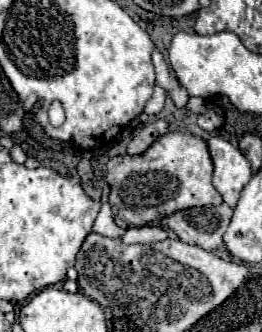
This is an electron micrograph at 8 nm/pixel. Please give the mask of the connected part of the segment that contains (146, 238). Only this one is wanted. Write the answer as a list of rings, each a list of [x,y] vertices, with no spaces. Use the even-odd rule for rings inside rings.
[[[129,228],[121,236],[125,244],[151,244],[165,238],[167,238],[167,232],[163,228]]]

